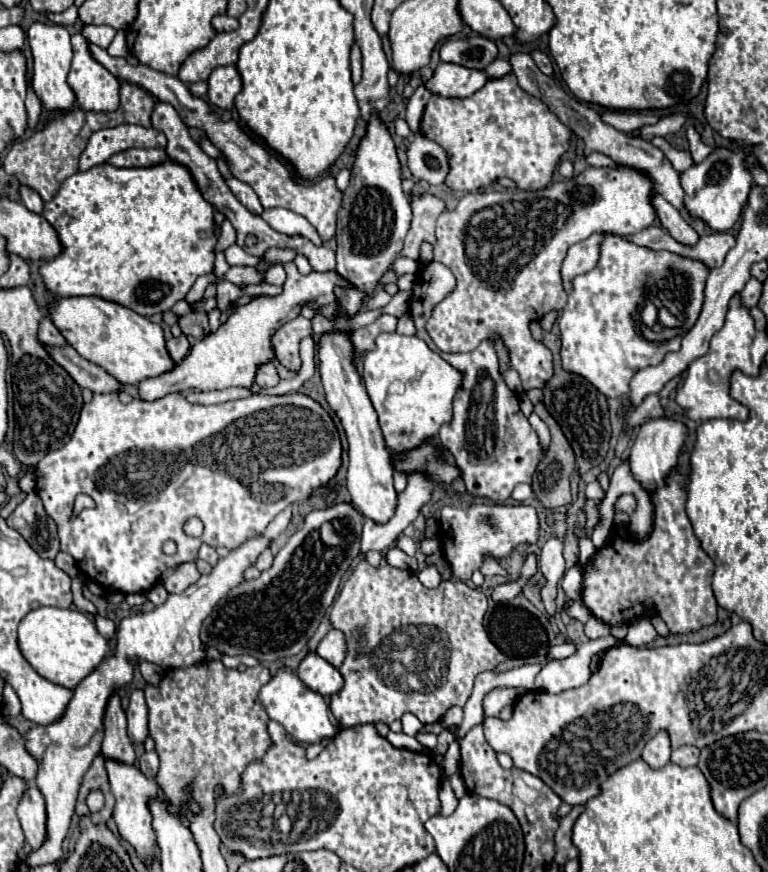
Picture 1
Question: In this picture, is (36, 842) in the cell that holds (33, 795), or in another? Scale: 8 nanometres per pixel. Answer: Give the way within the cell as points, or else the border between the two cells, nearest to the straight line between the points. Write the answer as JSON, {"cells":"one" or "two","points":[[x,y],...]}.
{"cells":"one","points":[[39,804]]}

